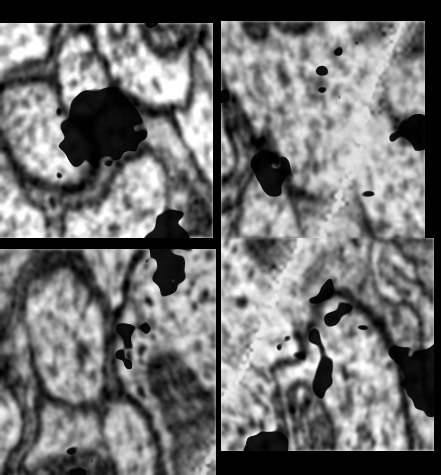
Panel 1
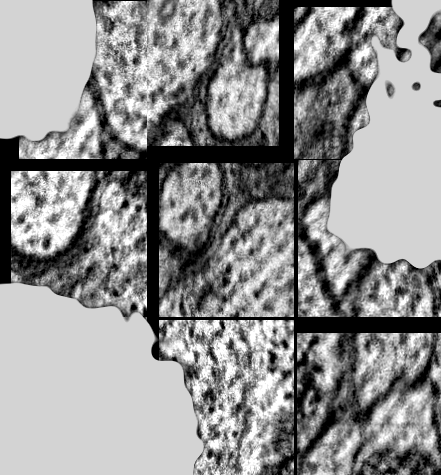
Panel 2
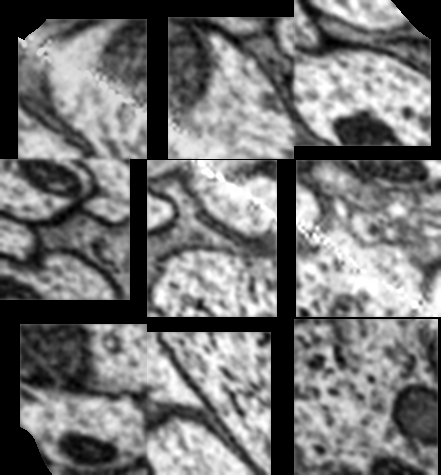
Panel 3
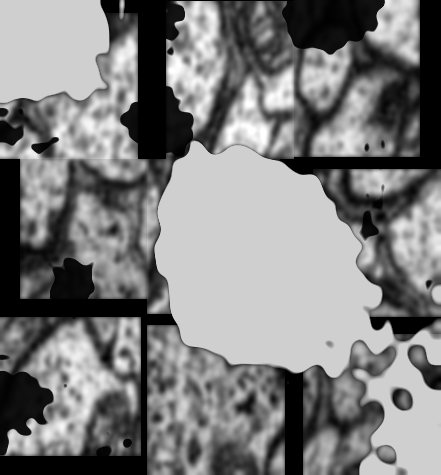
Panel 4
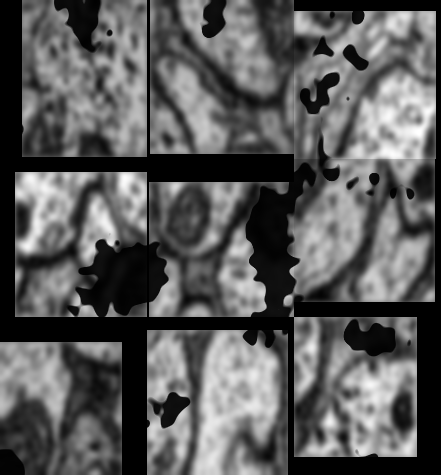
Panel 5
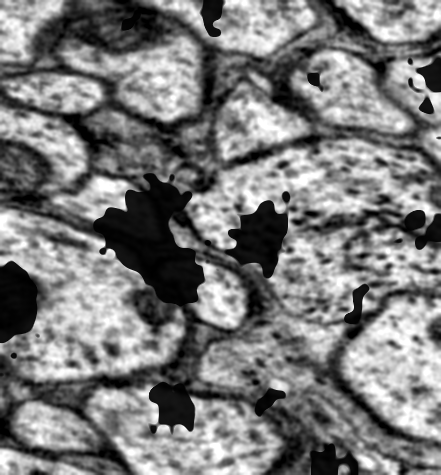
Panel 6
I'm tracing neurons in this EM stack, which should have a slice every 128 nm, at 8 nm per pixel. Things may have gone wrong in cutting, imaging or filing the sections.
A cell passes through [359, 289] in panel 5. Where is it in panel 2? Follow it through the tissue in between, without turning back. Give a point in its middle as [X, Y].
[237, 96]

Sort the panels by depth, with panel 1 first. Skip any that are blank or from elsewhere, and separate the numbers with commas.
1, 4, 2, 6, 3, 5

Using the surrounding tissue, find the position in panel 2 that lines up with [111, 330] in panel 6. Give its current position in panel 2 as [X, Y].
[146, 101]

